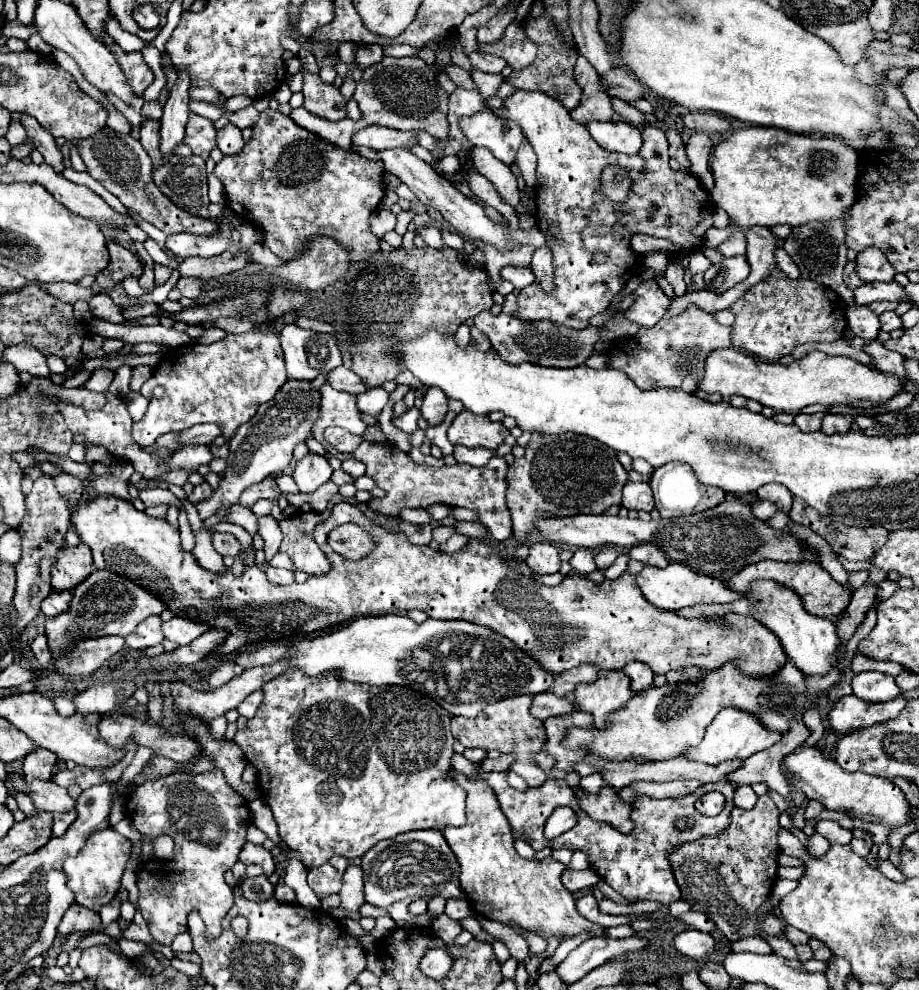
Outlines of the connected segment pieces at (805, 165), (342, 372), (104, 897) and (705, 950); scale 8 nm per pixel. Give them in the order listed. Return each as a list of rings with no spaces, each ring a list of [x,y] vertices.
[[[742,127],[734,129],[726,141],[714,147],[710,167],[716,181],[712,189],[712,201],[734,221],[738,221],[740,229],[752,225],[772,227],[778,223],[792,227],[800,227],[810,221],[824,223],[828,219],[844,217],[856,201],[858,151],[840,139],[812,139],[772,127]]]
[[[336,367],[334,371],[330,371],[326,375],[326,381],[336,391],[346,391],[346,393],[354,393],[354,395],[358,395],[360,391],[366,391],[362,379],[352,369],[346,369],[346,367]]]
[[[112,827],[96,831],[92,837],[88,837],[88,841],[78,851],[78,855],[66,859],[64,863],[64,871],[68,875],[68,887],[74,891],[76,903],[92,911],[100,911],[102,905],[110,903],[120,889],[120,879],[128,863],[130,849],[132,849],[132,843]]]
[[[688,929],[676,935],[674,939],[676,951],[690,957],[690,959],[706,959],[716,951],[716,941],[712,935],[702,933],[698,929]]]

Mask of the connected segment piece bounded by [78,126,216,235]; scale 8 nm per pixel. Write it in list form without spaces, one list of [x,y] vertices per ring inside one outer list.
[[[108,127],[102,128],[95,135],[80,141],[80,157],[86,163],[86,171],[102,183],[112,195],[116,195],[124,207],[134,209],[144,221],[152,223],[166,235],[170,233],[192,233],[192,235],[214,235],[216,223],[190,215],[184,209],[178,209],[152,181],[152,161],[140,143],[125,143],[130,135],[115,133]]]

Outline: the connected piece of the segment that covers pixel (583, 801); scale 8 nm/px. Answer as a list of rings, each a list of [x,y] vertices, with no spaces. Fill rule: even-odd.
[[[604,785],[598,795],[584,793],[580,799],[580,809],[588,813],[594,821],[606,821],[612,827],[616,827],[622,833],[632,831],[632,821],[630,821],[630,805],[620,803],[616,799],[616,789],[610,785]]]

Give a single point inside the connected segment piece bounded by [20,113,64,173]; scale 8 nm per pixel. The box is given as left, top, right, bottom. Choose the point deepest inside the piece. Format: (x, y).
(43, 139)

